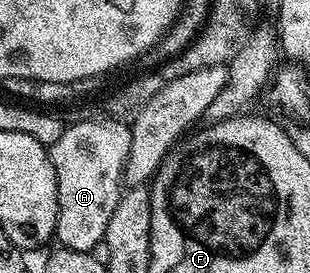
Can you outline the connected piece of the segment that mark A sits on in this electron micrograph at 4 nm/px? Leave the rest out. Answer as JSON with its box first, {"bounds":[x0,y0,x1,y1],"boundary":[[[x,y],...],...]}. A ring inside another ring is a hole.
{"bounds":[48,115,132,253],"boundary":[[[102,115],[94,121],[66,124],[59,139],[48,146],[51,167],[55,167],[59,215],[55,241],[60,248],[93,253],[104,242],[107,223],[123,192],[125,164],[131,151],[132,128],[124,120]]]}

